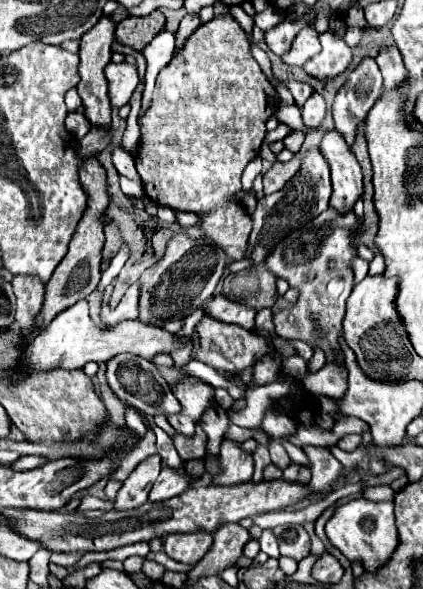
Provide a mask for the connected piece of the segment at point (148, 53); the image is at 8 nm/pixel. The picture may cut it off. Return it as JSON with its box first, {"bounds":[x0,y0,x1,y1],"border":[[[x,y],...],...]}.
{"bounds":[139,31,174,117],"border":[[[160,31],[142,51],[142,55],[148,61],[148,69],[146,69],[146,77],[144,77],[144,87],[142,104],[139,112],[139,117],[142,117],[148,109],[154,93],[156,77],[160,73],[162,67],[168,65],[168,61],[174,57],[174,33],[170,31]]]}

